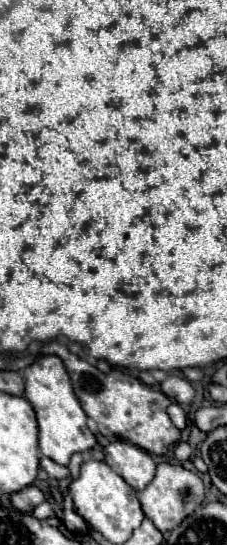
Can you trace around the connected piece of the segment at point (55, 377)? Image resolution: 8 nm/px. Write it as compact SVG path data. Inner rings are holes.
M40 355L32 365L28 365L24 371L26 389L24 397L32 403L38 419L40 429L40 451L44 457L54 459L60 465L68 465L72 453L84 453L96 445L96 437L88 429L86 413L76 399L70 377L64 369L64 363L56 355Z

